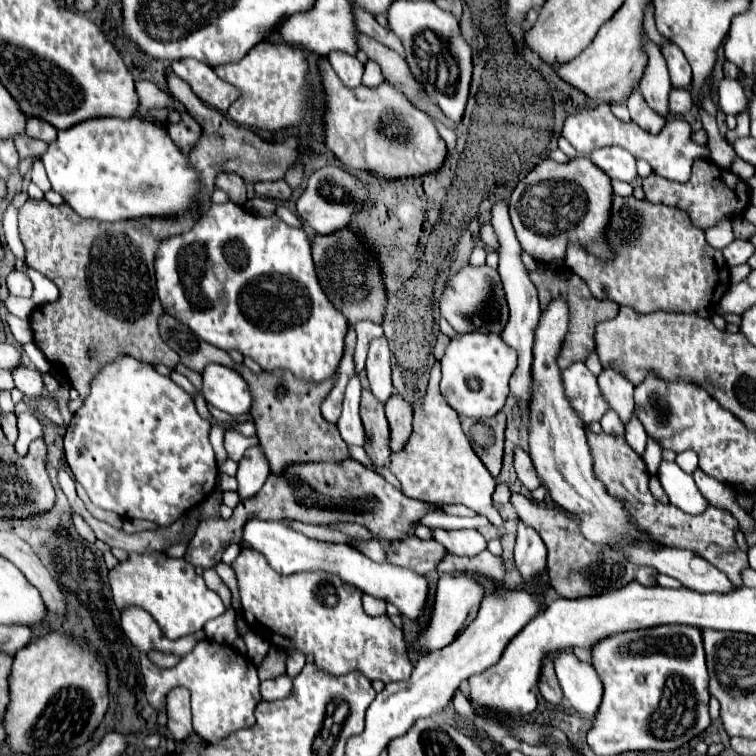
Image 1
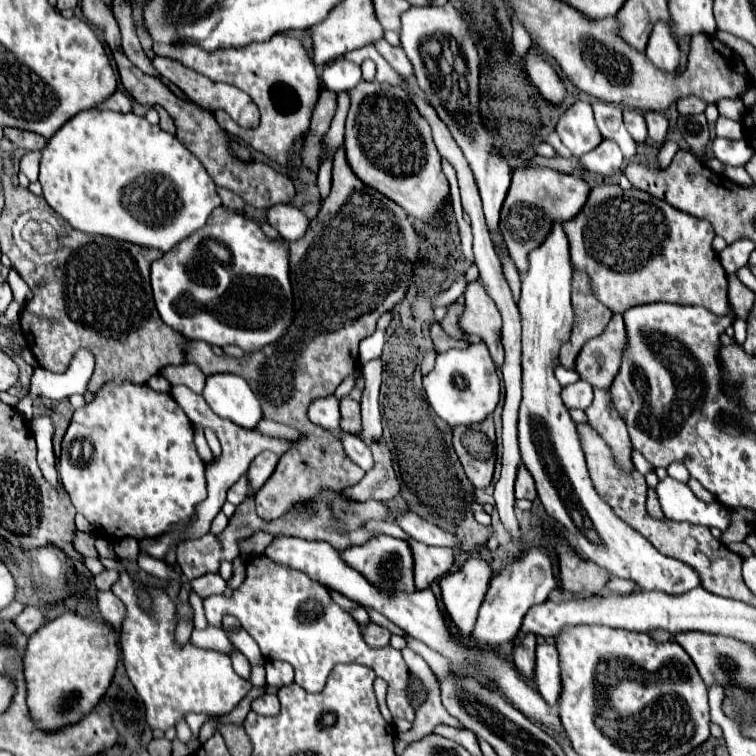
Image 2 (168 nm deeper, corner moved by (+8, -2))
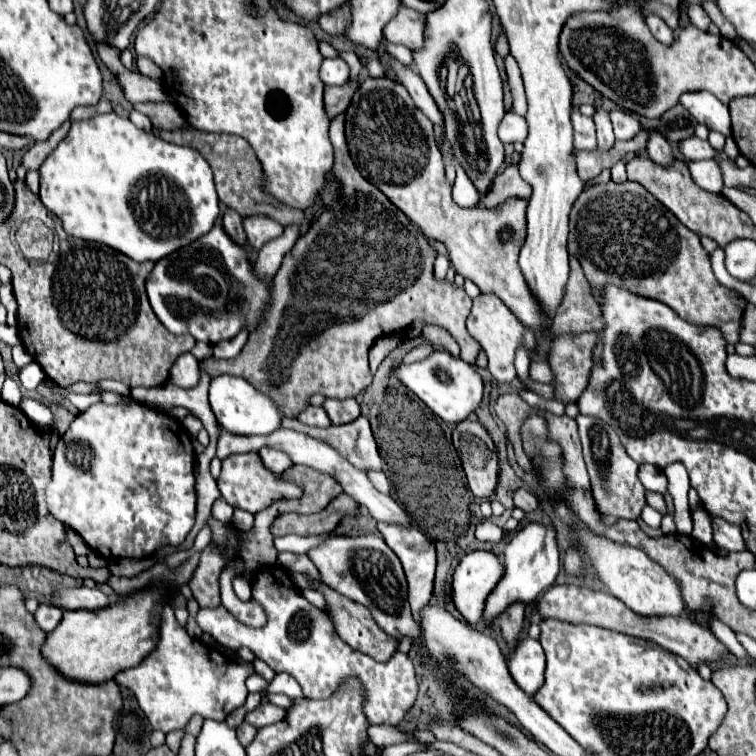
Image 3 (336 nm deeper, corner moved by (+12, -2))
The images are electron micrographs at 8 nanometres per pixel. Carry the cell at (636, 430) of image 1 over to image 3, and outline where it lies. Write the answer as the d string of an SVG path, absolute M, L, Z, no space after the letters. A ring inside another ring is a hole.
M642 464L640 466L640 480L644 484L646 490L650 492L658 492L658 494L666 494L668 492L668 480L664 476L664 472L656 466L650 466L650 464Z

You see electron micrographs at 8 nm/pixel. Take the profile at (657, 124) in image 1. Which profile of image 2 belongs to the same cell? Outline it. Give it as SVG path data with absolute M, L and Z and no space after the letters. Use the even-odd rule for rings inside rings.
M624 108L624 124L636 142L644 142L648 138L648 130L646 130L642 112L638 112L634 108Z

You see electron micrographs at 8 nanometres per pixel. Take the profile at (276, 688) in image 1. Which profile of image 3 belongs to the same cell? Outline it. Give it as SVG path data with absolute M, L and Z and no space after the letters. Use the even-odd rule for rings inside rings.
M262 702L256 710L246 714L246 722L256 726L256 728L264 728L264 726L276 724L276 722L280 722L284 718L286 718L286 710L270 704L270 702Z

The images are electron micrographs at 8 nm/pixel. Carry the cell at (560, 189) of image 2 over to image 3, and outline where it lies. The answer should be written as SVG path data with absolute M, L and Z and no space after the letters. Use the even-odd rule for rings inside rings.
M366 78L360 84L360 90L354 94L348 110L346 110L346 140L350 148L350 156L360 170L360 174L372 182L378 190L382 190L392 204L396 204L410 222L414 222L428 238L440 240L446 244L450 252L452 266L458 274L472 280L480 292L496 294L514 314L520 318L536 334L542 334L548 328L548 320L542 312L542 306L530 292L524 274L518 266L518 252L524 246L526 238L526 202L520 198L508 200L502 210L478 210L478 208L460 208L452 202L450 182L446 180L446 170L442 162L442 154L434 142L432 122L424 116L420 108L412 102L408 90L400 86L400 82L390 78Z

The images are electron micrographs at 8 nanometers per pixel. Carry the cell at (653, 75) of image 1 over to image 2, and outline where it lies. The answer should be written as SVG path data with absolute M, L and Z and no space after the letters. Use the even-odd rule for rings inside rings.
M654 110L644 112L644 118L646 118L646 124L648 124L648 136L650 136L650 140L652 140L656 146L662 146L664 140L666 140L668 120L664 118L662 112L654 112Z

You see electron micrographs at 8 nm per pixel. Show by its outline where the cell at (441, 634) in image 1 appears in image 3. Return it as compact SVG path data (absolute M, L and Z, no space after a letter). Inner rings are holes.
M474 550L466 554L454 570L454 604L460 614L474 626L482 620L482 610L488 594L504 574L500 556L488 550Z

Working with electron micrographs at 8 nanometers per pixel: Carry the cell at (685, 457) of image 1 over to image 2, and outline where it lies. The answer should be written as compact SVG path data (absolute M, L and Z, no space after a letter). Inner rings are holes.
M672 462L666 470L668 470L668 476L672 476L672 478L676 478L676 480L680 480L680 482L688 482L688 478L690 478L686 466L680 464L680 462Z

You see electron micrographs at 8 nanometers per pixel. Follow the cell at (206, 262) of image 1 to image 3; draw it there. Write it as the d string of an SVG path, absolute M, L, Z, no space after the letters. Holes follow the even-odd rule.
M214 226L208 234L204 234L190 246L158 260L146 280L146 292L154 314L172 334L190 334L196 340L214 346L222 340L232 340L242 328L254 330L260 324L270 298L270 282L260 282L254 276L254 268L248 260L246 250L236 246L222 230L222 226Z

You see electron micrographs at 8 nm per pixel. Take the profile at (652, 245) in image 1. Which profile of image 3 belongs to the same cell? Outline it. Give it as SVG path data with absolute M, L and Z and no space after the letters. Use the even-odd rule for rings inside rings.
M610 180L582 192L570 214L568 252L572 256L578 256L596 300L600 298L600 288L604 288L606 284L616 284L670 306L686 322L718 328L728 344L736 344L740 340L740 322L748 300L716 280L710 266L710 254L702 248L700 238L690 230L684 230L676 216L666 210L644 186L636 182L616 184Z

